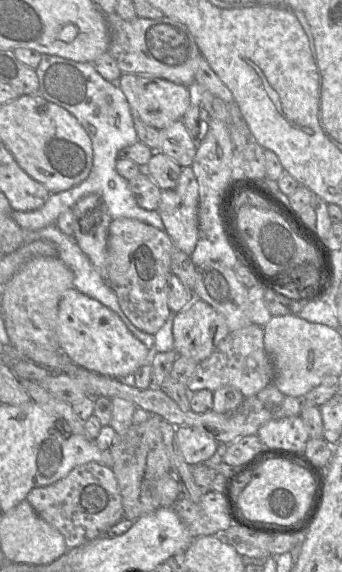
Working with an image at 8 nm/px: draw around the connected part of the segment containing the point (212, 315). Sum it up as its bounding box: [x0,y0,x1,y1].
[174,299,229,363]

